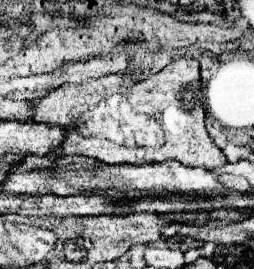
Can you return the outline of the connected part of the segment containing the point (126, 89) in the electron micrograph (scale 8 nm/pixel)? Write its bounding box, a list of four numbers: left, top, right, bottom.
[33,59,227,171]

